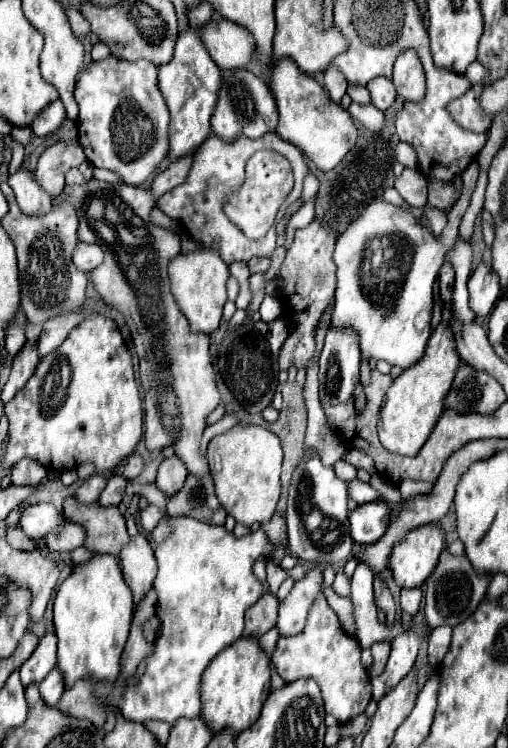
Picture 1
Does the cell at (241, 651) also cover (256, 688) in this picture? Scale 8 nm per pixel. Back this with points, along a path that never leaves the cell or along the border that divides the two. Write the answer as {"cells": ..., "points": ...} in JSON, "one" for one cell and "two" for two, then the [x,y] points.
{"cells":"one","points":[[249,662],[254,688]]}

